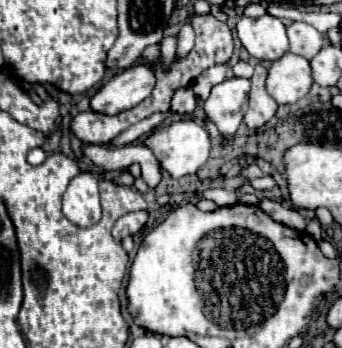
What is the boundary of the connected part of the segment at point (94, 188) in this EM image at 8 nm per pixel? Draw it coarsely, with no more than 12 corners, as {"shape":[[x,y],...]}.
{"shape":[[79,172],[63,214],[79,228],[101,220],[99,180]]}

